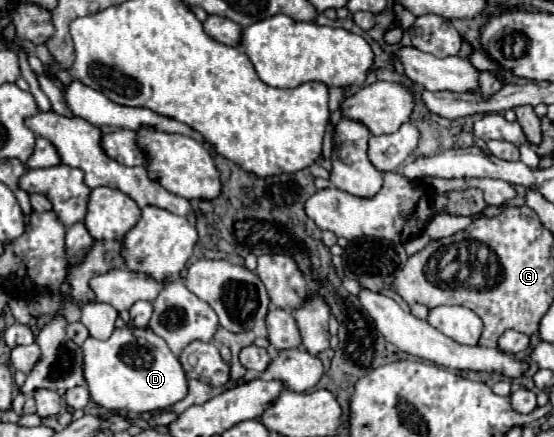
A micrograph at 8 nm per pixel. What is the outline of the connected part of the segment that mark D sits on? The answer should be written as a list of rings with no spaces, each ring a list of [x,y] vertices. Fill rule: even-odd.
[[[114,328],[108,340],[86,338],[82,344],[84,380],[94,404],[108,410],[128,410],[134,414],[170,408],[188,392],[188,380],[178,356],[170,352],[166,342],[152,330]]]

